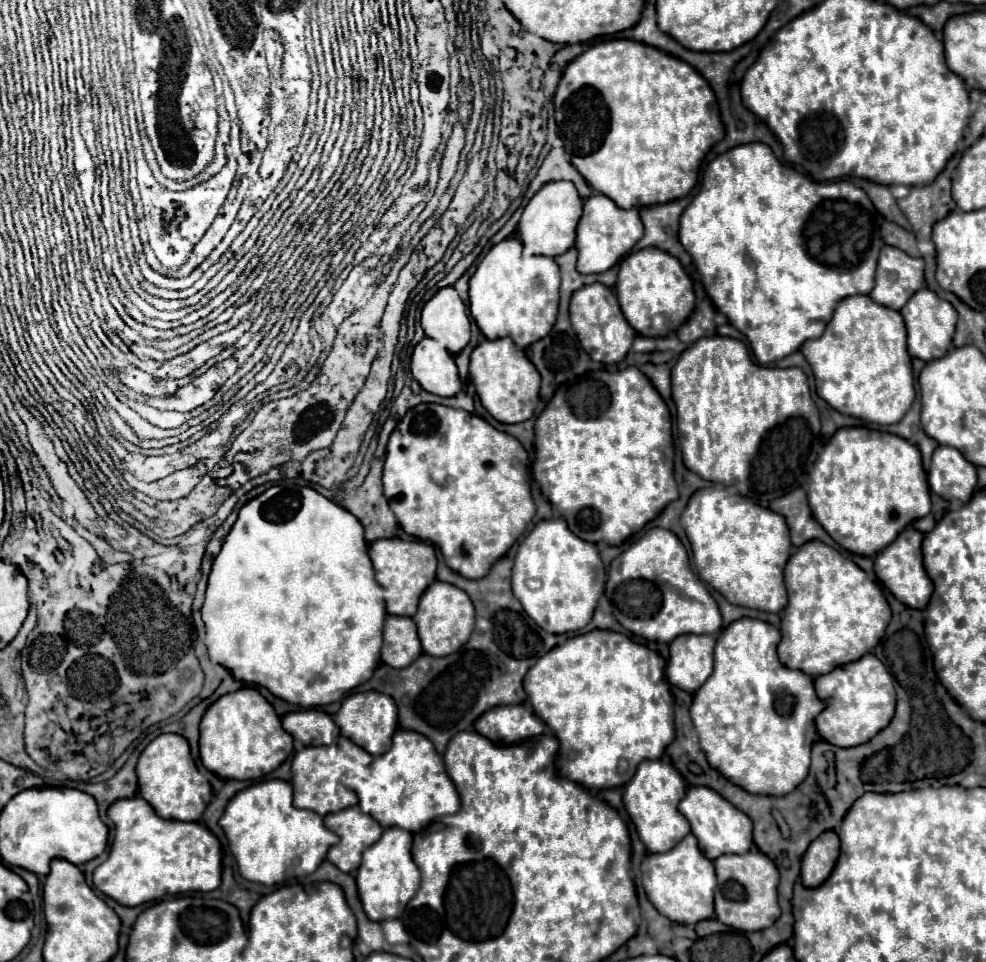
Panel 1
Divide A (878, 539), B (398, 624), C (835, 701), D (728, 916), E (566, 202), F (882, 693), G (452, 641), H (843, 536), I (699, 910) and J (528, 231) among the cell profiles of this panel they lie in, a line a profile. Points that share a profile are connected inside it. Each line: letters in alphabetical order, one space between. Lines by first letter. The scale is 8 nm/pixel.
A H
B
C F
D
E J
G
I

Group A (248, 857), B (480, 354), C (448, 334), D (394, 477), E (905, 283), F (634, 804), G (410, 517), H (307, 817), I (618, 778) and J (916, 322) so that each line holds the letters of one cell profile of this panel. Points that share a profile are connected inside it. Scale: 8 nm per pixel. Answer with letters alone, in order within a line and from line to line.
A H
B
C
D G
E
F
I
J

